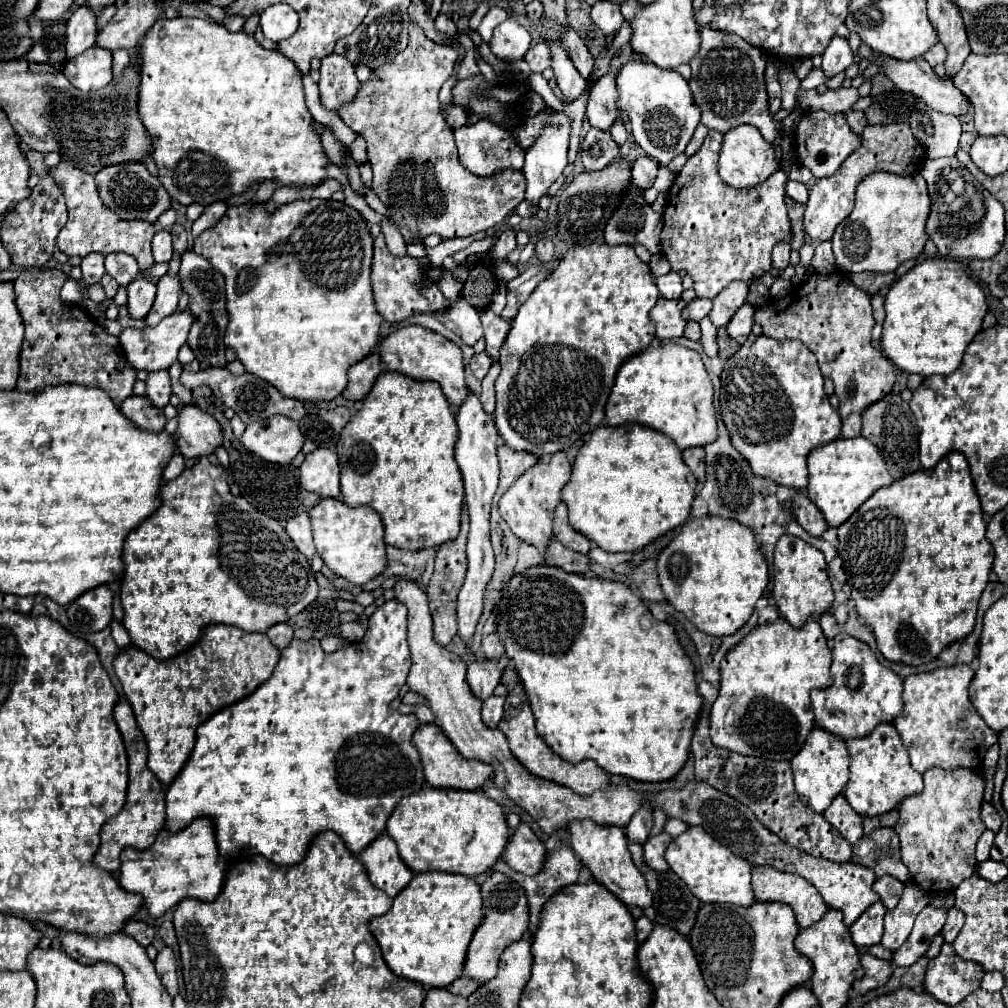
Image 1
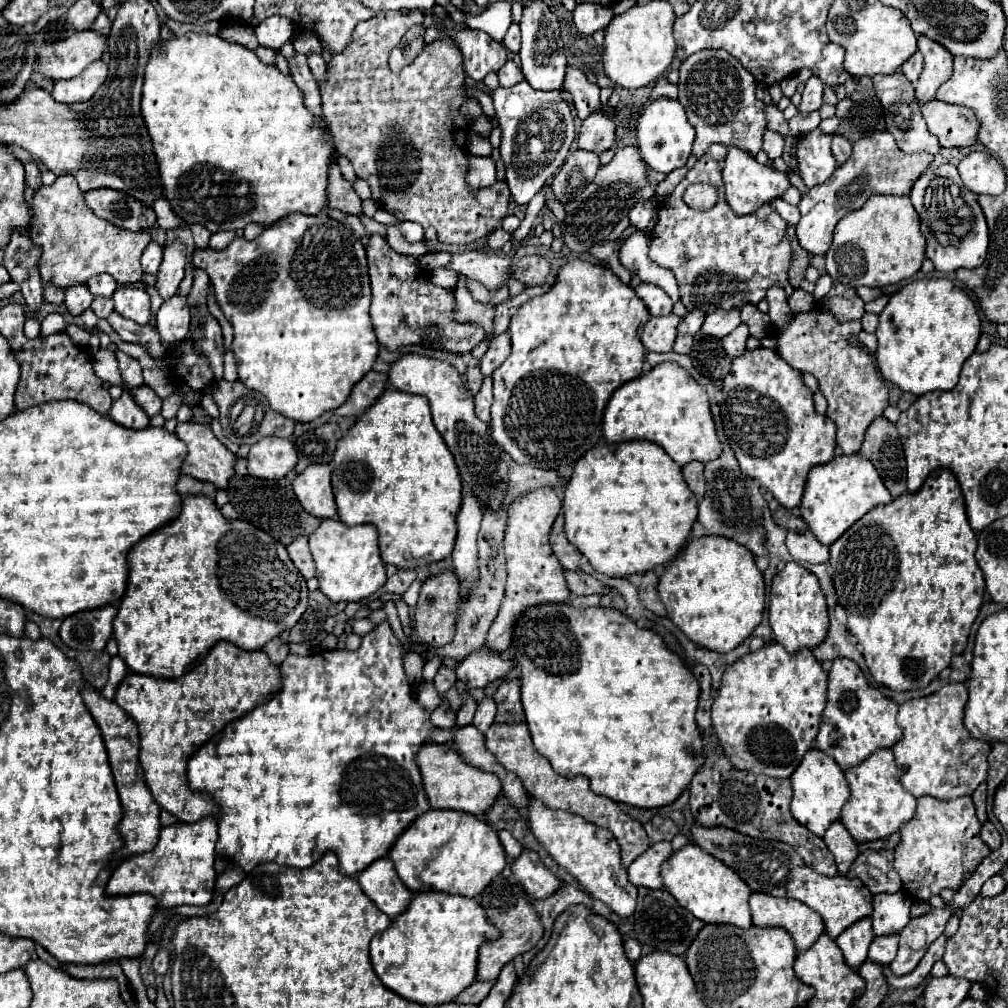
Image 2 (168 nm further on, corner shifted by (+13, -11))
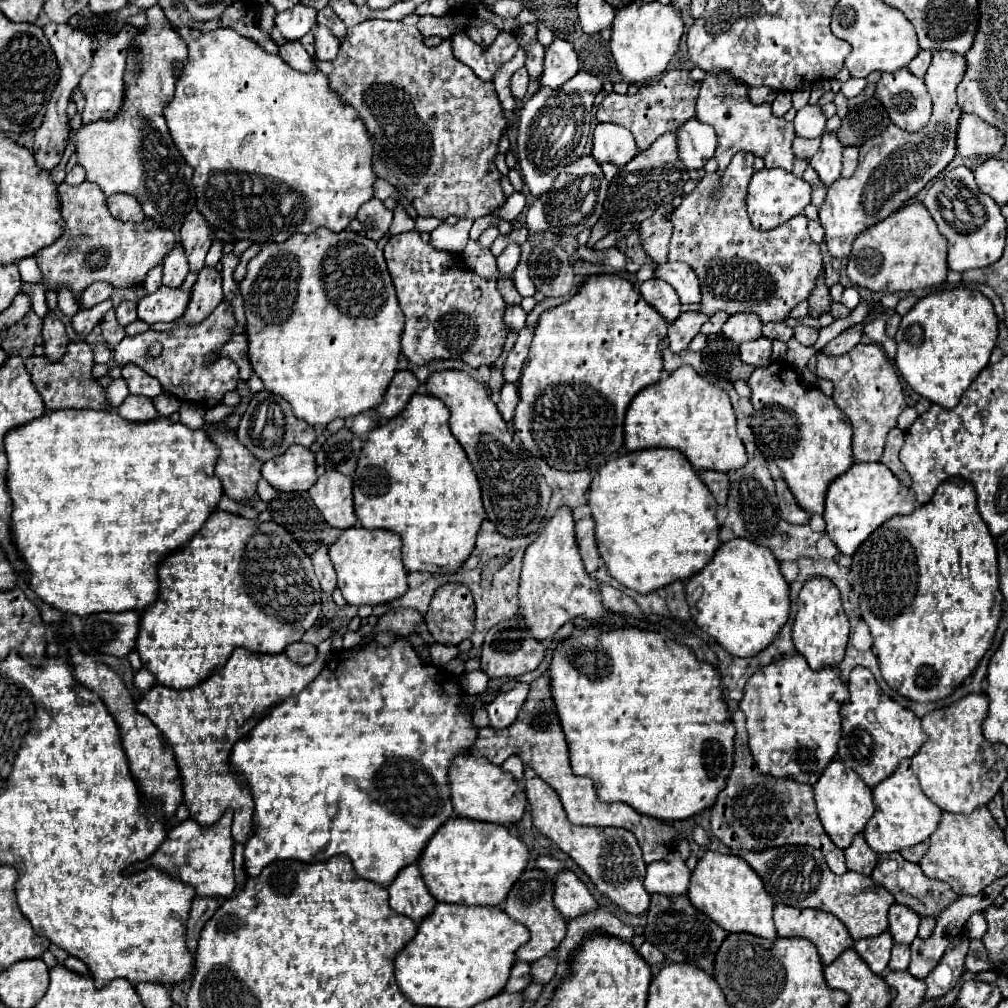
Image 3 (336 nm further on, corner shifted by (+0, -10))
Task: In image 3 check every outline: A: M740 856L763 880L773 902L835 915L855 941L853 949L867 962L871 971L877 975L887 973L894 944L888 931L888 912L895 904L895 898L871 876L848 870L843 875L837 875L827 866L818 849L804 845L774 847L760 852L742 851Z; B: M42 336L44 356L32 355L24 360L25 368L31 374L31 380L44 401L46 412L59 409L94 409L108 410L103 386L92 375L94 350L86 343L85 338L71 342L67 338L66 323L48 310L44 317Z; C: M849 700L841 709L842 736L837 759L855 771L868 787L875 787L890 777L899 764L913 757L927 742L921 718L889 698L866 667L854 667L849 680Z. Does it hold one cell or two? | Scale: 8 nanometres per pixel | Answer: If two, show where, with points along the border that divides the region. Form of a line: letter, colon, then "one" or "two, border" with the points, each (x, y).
A: two, border (887, 931), (858, 938), (855, 941)
B: two, border (70, 341), (67, 344), (66, 351), (56, 362), (44, 356)
C: one

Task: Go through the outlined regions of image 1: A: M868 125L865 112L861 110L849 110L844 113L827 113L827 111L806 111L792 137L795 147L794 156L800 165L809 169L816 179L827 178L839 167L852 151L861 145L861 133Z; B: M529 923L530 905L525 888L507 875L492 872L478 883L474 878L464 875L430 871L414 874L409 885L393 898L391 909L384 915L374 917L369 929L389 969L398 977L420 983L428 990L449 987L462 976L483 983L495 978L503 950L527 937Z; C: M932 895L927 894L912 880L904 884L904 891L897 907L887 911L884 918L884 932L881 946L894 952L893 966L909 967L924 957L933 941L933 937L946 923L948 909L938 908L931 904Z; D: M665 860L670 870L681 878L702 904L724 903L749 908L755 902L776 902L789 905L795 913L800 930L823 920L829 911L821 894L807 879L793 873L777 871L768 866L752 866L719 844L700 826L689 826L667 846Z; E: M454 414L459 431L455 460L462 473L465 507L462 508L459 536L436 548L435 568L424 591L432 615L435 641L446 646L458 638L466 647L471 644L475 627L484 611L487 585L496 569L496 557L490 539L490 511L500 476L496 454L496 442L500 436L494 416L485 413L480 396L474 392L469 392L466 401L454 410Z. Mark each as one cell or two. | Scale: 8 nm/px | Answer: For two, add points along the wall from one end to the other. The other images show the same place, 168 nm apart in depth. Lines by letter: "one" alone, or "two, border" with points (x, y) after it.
A: two, border (845, 114), (847, 126), (859, 136)
B: two, border (480, 883), (484, 917), (468, 944), (462, 970), (463, 975)
C: two, border (930, 903), (916, 915), (908, 937), (893, 951)
D: two, border (754, 866), (751, 872), (751, 888), (756, 901)
E: two, border (465, 506), (467, 567), (455, 598), (457, 637)

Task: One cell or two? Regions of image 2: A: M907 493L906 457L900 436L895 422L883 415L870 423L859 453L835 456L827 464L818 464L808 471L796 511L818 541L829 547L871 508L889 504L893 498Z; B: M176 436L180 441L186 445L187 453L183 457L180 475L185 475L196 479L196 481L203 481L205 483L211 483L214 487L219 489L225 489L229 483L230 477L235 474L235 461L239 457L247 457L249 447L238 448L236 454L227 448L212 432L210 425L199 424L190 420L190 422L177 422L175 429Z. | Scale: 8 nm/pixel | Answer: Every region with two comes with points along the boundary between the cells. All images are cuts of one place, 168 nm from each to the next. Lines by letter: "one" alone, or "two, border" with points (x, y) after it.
A: two, border (858, 454), (861, 454), (872, 464), (881, 482), (893, 497)
B: one

